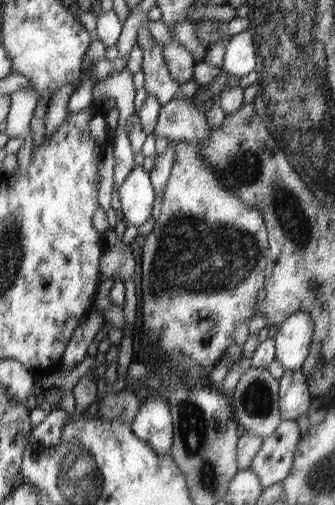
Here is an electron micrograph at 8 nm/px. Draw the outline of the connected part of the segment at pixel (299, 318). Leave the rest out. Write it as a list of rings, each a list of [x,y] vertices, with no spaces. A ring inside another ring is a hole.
[[[306,311],[295,312],[278,325],[277,331],[274,336],[276,361],[282,364],[284,370],[300,370],[311,353],[312,334],[315,331],[311,315]]]

